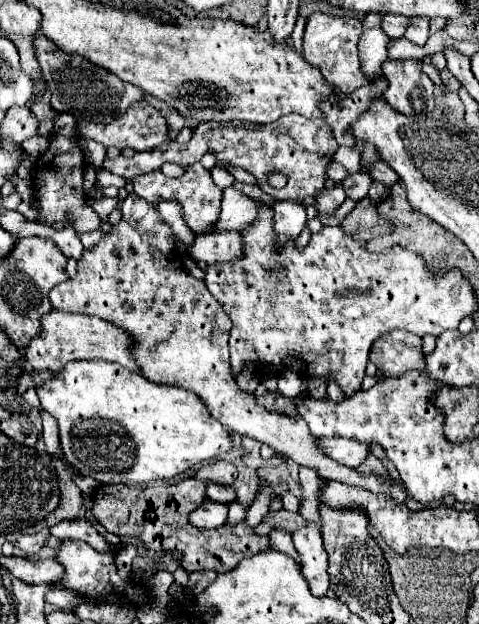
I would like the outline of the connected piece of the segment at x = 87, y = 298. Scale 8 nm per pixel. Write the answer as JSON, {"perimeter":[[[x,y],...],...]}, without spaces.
{"perimeter":[[[129,194],[121,204],[121,220],[79,258],[77,276],[69,278],[49,292],[55,310],[97,316],[113,322],[131,334],[131,356],[141,376],[155,384],[171,384],[195,392],[211,416],[229,430],[271,446],[277,454],[295,460],[299,466],[315,468],[325,480],[357,486],[373,494],[383,494],[395,504],[407,504],[409,492],[395,478],[383,478],[375,472],[359,472],[331,460],[317,446],[303,418],[289,418],[269,412],[257,404],[255,394],[239,388],[229,364],[229,330],[231,320],[215,302],[203,280],[193,278],[183,268],[183,256],[175,246],[175,234],[161,218],[159,210]]]}

